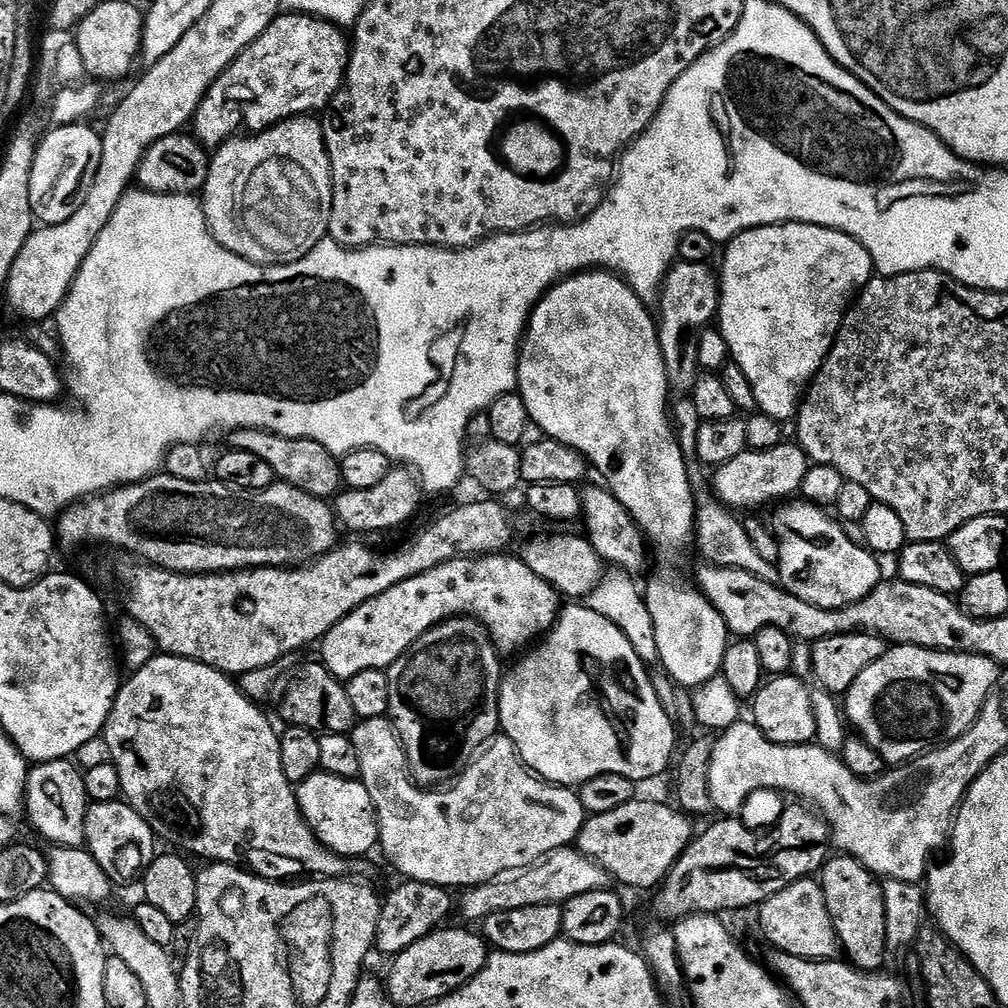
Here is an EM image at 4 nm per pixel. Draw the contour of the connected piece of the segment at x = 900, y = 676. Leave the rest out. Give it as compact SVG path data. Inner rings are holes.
M909 644L892 646L882 658L878 658L878 662L866 666L866 670L858 674L854 686L850 686L843 697L842 712L847 723L856 727L864 741L880 753L885 765L899 766L966 734L980 717L982 706L998 682L1001 671L1001 665L990 658L971 656L969 652L937 652L935 648Z

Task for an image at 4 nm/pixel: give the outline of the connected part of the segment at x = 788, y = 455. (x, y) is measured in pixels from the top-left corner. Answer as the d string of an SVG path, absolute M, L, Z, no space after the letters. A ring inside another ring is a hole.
M785 442L774 446L774 450L747 451L738 454L721 468L715 469L711 485L720 504L728 510L734 508L760 508L771 500L783 501L800 492L802 482L810 467L808 455L800 449L799 443Z

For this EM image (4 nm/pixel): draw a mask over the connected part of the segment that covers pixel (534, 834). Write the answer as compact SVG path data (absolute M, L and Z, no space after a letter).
M388 716L360 720L357 723L356 729L350 735L354 742L354 750L358 750L359 779L366 786L366 790L374 802L376 819L380 822L379 851L382 850L388 855L389 862L401 872L401 877L417 880L418 882L426 882L427 884L436 884L440 888L447 888L449 890L463 890L472 887L473 884L484 884L488 880L503 877L505 874L515 874L523 869L530 868L537 860L549 856L554 850L569 847L575 841L576 837L580 835L586 819L586 811L580 801L579 795L571 787L550 784L548 781L540 779L539 776L525 768L523 760L521 760L519 754L516 752L514 742L510 742L508 736L503 734L497 735L473 759L472 763L464 769L459 779L451 786L445 787L443 790L425 790L413 780L412 773L408 771L408 759L404 753L404 744L401 742L400 736L396 733L396 728Z

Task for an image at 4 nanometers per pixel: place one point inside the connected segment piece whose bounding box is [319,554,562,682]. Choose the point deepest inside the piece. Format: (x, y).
(514, 605)

